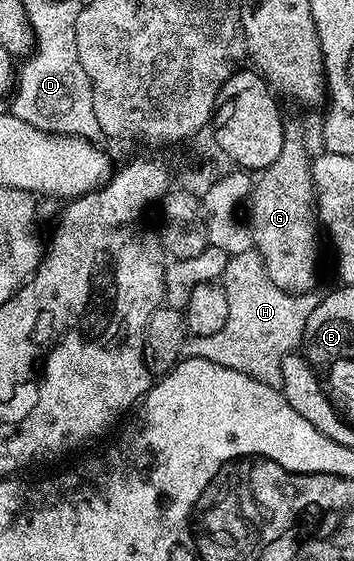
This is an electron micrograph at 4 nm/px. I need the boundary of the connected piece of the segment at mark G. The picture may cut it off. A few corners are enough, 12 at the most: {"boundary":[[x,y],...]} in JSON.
{"boundary":[[304,125],[252,184],[253,246],[284,291],[317,283],[322,234]]}

